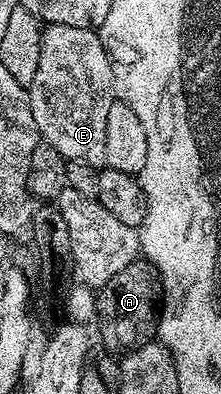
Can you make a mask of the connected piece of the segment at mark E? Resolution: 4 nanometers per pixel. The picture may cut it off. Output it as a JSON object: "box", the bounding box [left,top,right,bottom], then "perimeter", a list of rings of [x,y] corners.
{"box":[27,23,114,168],"perimeter":[[[49,23],[40,32],[40,56],[34,81],[27,84],[30,109],[34,113],[36,130],[45,143],[54,145],[69,164],[83,163],[99,168],[106,153],[106,116],[114,102],[112,86],[112,60],[106,53],[103,38],[93,28],[78,29],[74,25]]]}

